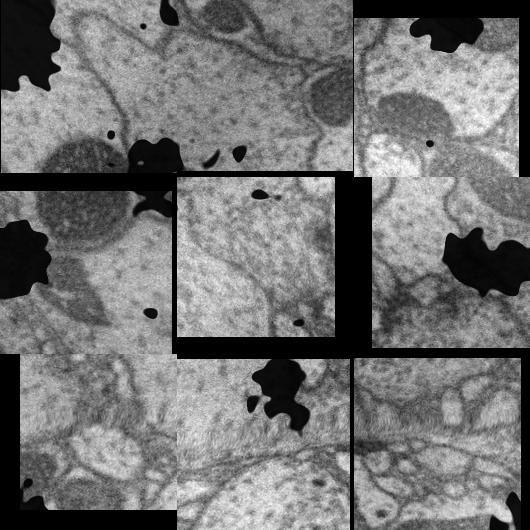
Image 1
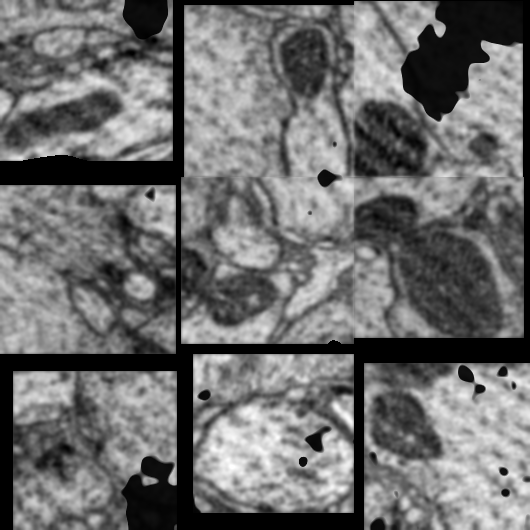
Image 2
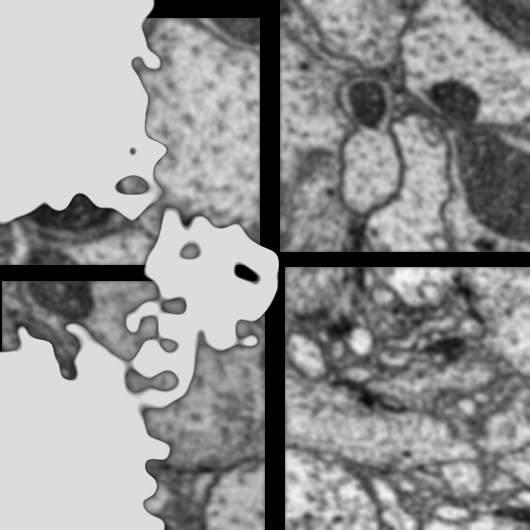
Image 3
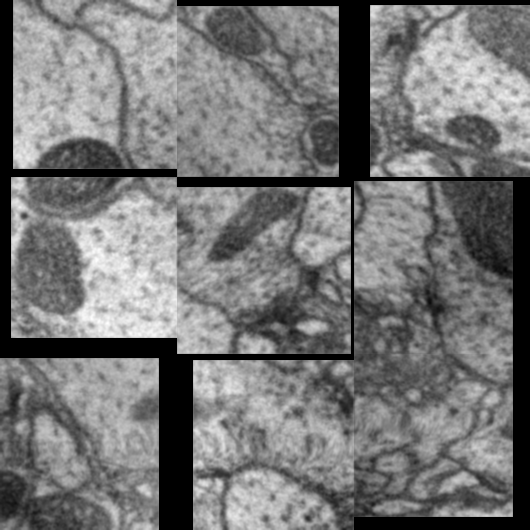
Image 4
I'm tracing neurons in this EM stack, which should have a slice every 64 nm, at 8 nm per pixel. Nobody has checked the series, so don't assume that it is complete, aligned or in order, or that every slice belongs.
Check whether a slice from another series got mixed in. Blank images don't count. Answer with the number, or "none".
none

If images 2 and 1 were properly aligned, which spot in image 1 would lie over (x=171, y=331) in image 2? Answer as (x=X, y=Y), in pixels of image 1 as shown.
(x=374, y=369)

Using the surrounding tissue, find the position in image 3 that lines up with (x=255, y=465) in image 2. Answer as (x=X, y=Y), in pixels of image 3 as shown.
(x=259, y=528)

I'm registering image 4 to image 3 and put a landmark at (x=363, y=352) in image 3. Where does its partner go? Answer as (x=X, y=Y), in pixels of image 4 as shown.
(x=329, y=347)

